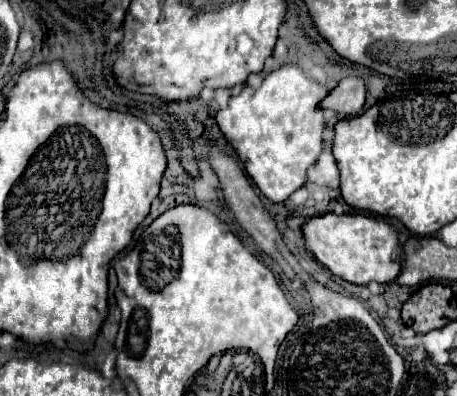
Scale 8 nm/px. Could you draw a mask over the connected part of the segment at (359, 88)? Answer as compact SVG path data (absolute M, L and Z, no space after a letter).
M348 76L344 78L324 100L322 108L330 108L340 114L358 114L366 102L366 82L358 76Z

